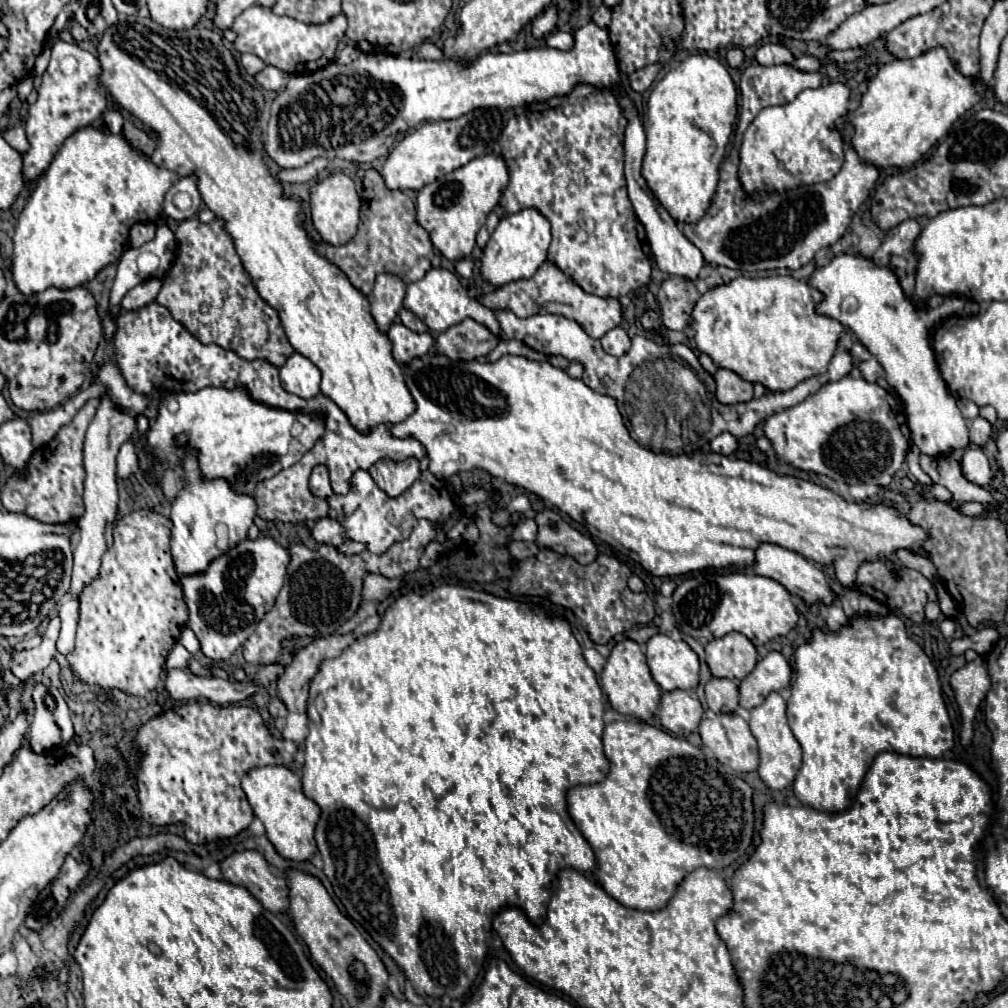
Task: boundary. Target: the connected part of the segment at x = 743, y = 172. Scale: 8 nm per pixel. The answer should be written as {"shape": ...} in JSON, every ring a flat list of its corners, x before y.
{"shape":[[838,81,822,85,818,89,804,89,798,97,780,107,766,107,750,123,744,133,740,149,740,179,746,193,762,191,786,191,814,181,814,175,822,175,820,181,830,181,844,163,844,133,848,129,848,101,850,87]]}

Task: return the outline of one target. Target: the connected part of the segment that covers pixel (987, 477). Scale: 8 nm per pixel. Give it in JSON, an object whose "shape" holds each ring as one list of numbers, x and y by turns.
{"shape":[[966,449,962,455,962,471,966,479,978,485,988,485,994,479,988,457,980,449]]}

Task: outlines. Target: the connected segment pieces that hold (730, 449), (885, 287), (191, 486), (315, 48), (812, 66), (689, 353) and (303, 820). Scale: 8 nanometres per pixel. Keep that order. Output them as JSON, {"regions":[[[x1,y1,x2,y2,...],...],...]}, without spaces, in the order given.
{"regions":[[[722,433,710,441,710,449,718,455,732,455,738,449,738,441,730,433]],[[834,255,824,267,816,267,810,285,822,293,818,313,850,327,860,343,880,363,888,385,898,393,904,405,912,441,930,457,954,453,968,445,968,425,962,417,956,399,948,391,932,349,931,331,944,320,944,315,964,309,964,299,946,297,938,307,918,309,906,299,900,279,892,267,878,267,862,255]],[[194,449,186,451,182,469,186,481,170,507,170,519,174,523,170,533,170,547,178,575,190,575,190,571,202,571,210,559,222,555,222,551,216,547,216,527,220,523,228,529,228,547,234,547,234,543,240,543,248,535,256,515,256,499,254,495,238,495,226,479,204,479]],[[250,7,236,17,232,29,238,35,234,47,240,53,254,53,264,63,286,73,310,73,326,67,334,59,336,47,346,31,346,17,338,15,324,25,306,25,290,17,278,17,268,7]],[[804,55,798,59,795,59,792,65,801,71,815,72,820,70,822,63,823,61,819,58]],[[676,344,671,345,670,348,671,353,676,353,677,356,685,361,695,373,697,373,697,376,700,378,702,373,708,373,699,363,696,355,694,352,684,344]],[[284,765,256,767,248,771,242,779,242,789,254,809,254,815,264,823,268,839,282,857,292,861,306,861,318,851,314,843,314,823,318,821,318,805,304,795,300,777,292,769]]]}

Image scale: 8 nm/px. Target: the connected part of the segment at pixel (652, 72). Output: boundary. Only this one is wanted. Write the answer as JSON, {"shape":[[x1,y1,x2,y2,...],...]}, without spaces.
{"shape":[[648,65,648,67,632,73,632,75,628,77,628,85,630,85,634,91,642,93,642,91,646,91,646,89,654,83,654,79,656,79,658,73,660,73,660,69,662,69,660,65]]}

